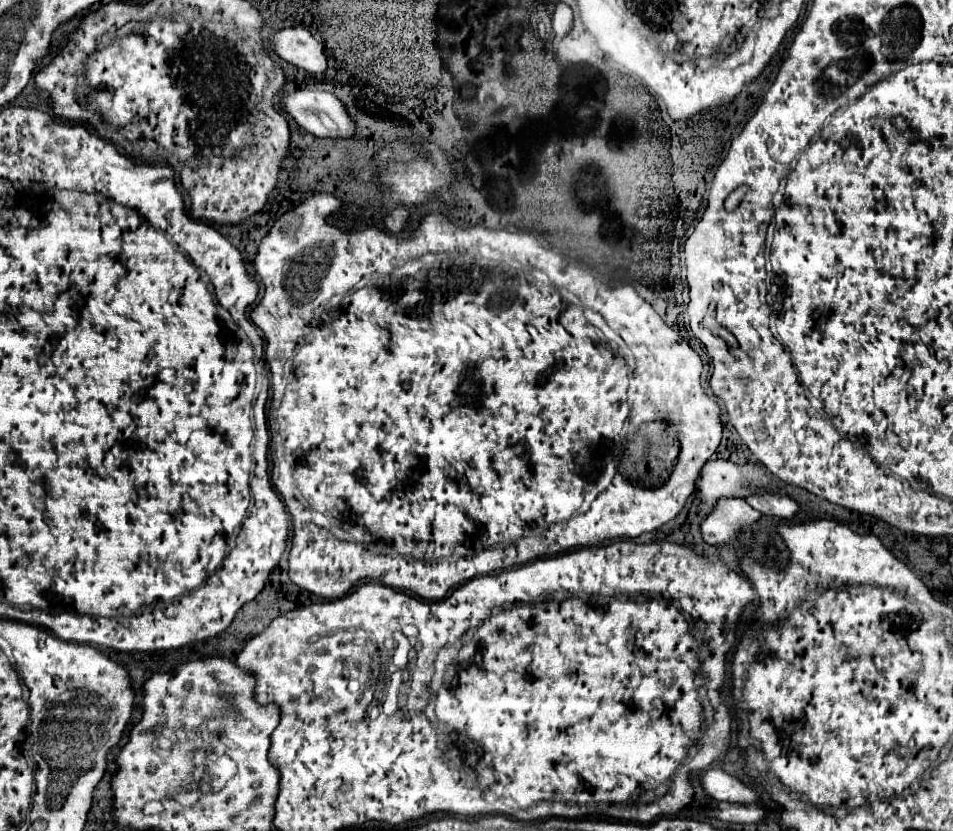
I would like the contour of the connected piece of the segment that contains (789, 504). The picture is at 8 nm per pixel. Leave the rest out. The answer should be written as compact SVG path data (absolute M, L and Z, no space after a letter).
M751 495L745 499L753 509L761 511L763 515L775 517L775 519L793 519L799 515L801 507L791 499L791 497L781 497L781 495Z

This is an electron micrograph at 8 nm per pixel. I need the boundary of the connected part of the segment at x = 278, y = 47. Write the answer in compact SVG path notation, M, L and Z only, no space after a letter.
M303 27L275 31L271 35L271 49L281 59L309 73L325 73L329 69L327 55L325 55L325 49L321 47L321 41L317 41Z

